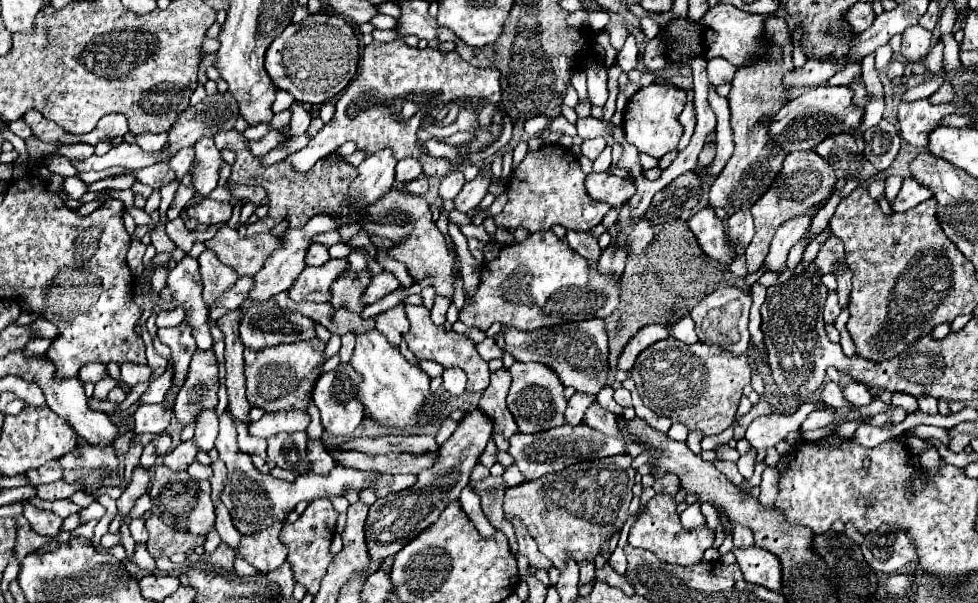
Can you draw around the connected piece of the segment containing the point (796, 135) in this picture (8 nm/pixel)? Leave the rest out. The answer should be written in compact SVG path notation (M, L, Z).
M818 86L818 88L812 88L810 92L804 92L788 100L770 120L768 136L772 136L774 146L784 150L786 154L794 150L810 150L830 134L850 132L852 128L856 128L862 120L862 114L864 110L858 110L852 104L852 90L848 90L846 86L834 86L834 88Z

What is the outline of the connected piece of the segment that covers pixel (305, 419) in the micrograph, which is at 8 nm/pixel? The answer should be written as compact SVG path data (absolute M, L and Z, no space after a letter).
M264 414L258 422L252 422L248 426L248 434L250 436L258 436L258 438L270 438L274 434L280 432L300 432L306 430L306 426L310 424L310 416L308 414Z

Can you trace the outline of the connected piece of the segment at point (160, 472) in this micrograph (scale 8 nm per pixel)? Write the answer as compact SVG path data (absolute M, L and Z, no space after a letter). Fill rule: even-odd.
M160 464L154 470L154 476L150 478L150 498L152 508L150 512L164 522L168 522L174 530L208 536L214 530L216 514L210 500L210 482L208 480L194 480L188 476L188 472L172 472L164 464Z

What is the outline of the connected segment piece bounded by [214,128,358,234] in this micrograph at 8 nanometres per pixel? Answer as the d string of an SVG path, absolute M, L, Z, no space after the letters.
M234 128L226 130L226 132L224 130L218 132L214 136L214 142L220 150L230 148L236 152L236 162L232 166L232 178L230 178L232 184L258 184L266 190L268 208L270 208L268 216L258 220L256 224L248 226L248 234L260 234L260 232L270 234L274 230L274 226L278 226L282 220L288 220L288 230L302 228L314 214L330 214L336 218L338 224L342 224L342 226L350 224L348 218L350 218L350 212L354 210L354 204L348 200L348 190L350 190L352 180L358 176L358 172L340 154L338 154L338 160L334 156L326 156L326 158L318 160L314 164L314 168L310 168L308 172L298 172L298 170L294 170L294 166L290 166L284 160L276 162L272 166L264 166L262 164L264 156L254 156L250 152L248 140Z

